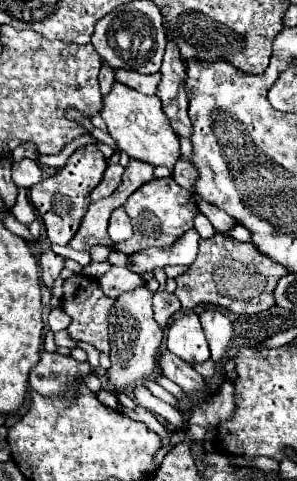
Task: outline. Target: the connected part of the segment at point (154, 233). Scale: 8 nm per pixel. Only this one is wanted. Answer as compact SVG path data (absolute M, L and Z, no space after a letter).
M162 177L162 179L152 179L144 183L128 201L124 203L124 209L132 221L134 235L128 241L122 241L116 245L118 251L122 253L136 253L148 247L170 247L176 237L180 237L184 231L192 229L192 217L196 215L196 201L194 195L186 189L182 189L172 177Z

